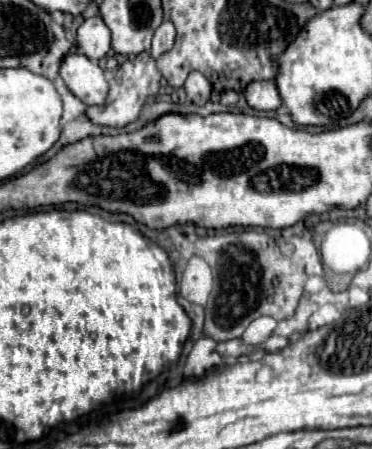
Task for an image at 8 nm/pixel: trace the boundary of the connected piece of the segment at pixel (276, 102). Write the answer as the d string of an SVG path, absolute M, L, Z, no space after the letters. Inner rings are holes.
M265 80L265 82L251 82L245 88L245 98L249 102L251 108L261 110L261 112L269 112L269 110L277 110L283 100L279 96L279 90L275 88L273 80Z

